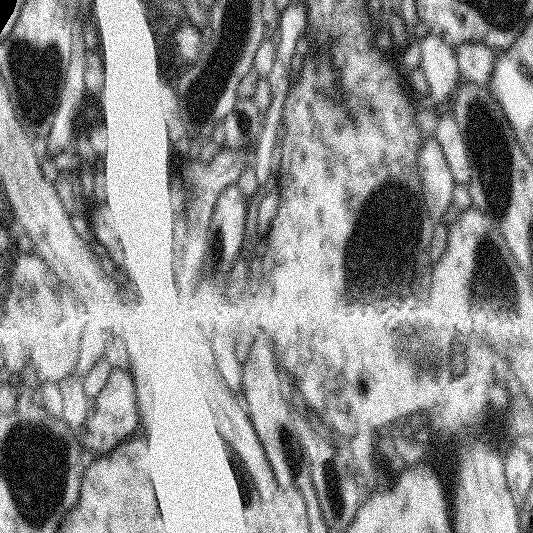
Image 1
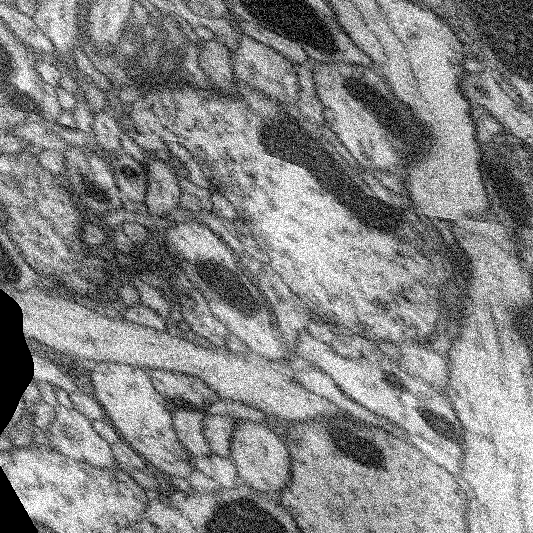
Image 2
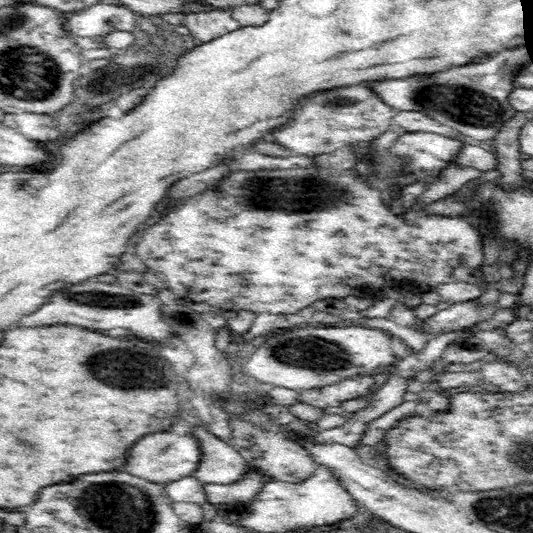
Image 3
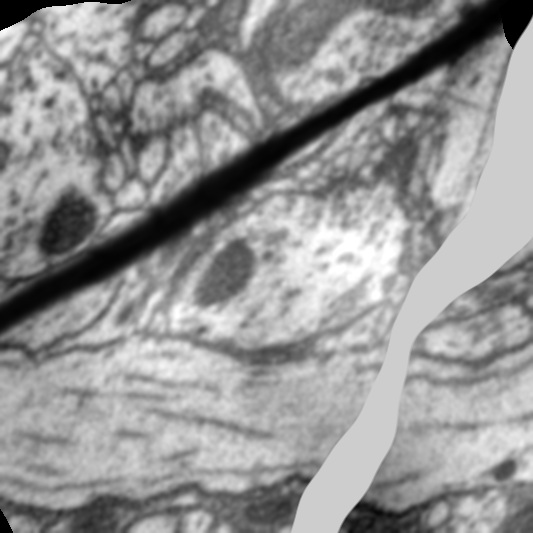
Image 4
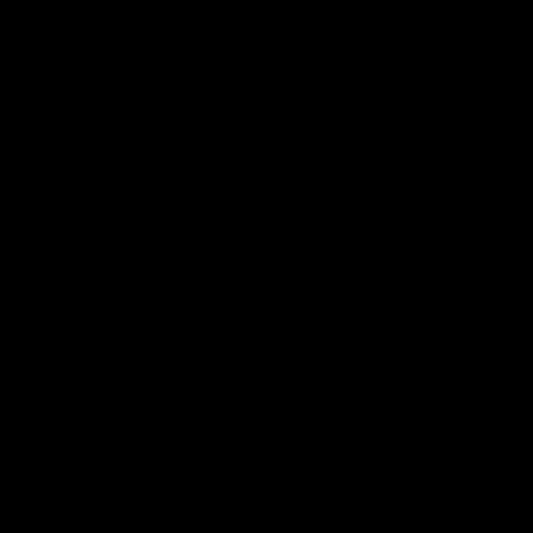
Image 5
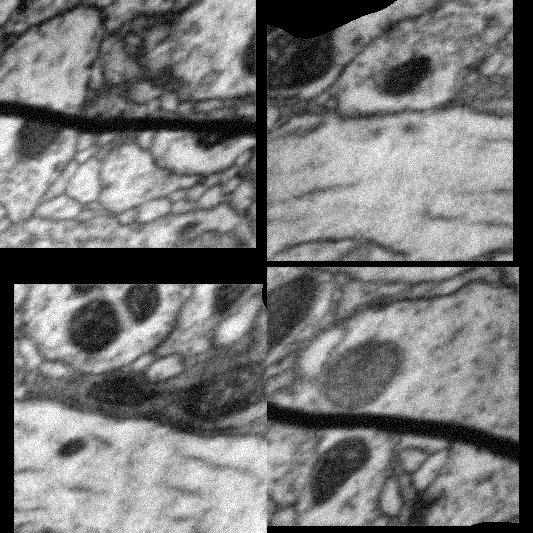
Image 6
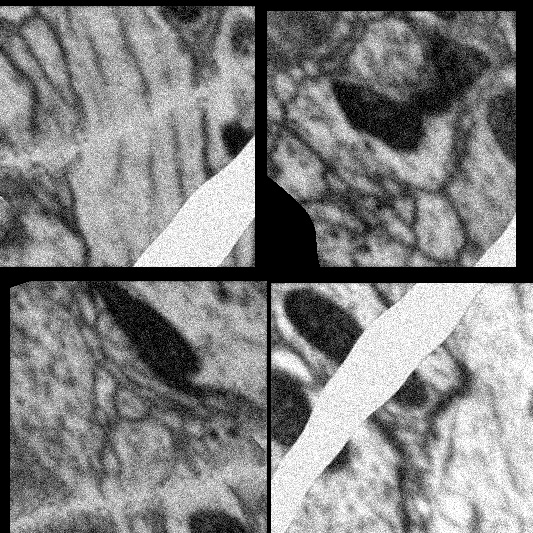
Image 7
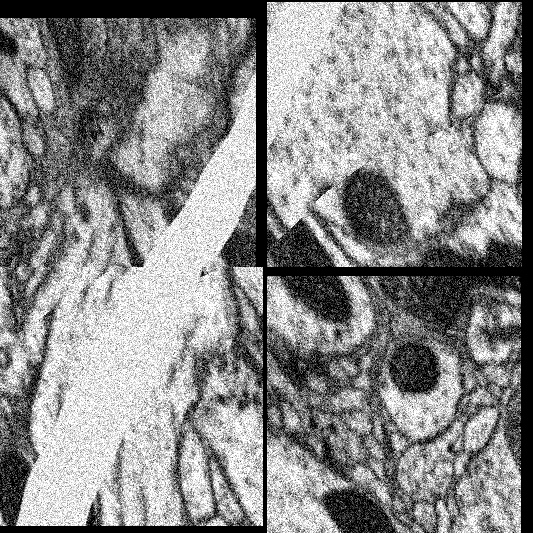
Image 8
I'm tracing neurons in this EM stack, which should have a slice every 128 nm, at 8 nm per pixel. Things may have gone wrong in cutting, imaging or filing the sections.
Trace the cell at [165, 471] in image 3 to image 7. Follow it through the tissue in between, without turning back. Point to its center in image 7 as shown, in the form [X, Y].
[436, 232]

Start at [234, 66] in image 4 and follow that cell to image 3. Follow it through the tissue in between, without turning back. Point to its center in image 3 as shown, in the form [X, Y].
[280, 508]

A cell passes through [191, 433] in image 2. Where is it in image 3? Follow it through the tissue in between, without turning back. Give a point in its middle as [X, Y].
[245, 490]

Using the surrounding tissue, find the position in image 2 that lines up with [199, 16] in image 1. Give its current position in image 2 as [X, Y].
[38, 137]

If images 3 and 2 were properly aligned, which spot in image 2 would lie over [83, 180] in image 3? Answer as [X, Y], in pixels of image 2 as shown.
[505, 327]

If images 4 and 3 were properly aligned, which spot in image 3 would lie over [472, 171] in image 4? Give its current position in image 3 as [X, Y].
[480, 220]

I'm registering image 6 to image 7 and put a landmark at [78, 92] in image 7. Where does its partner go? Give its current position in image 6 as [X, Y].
[328, 243]

